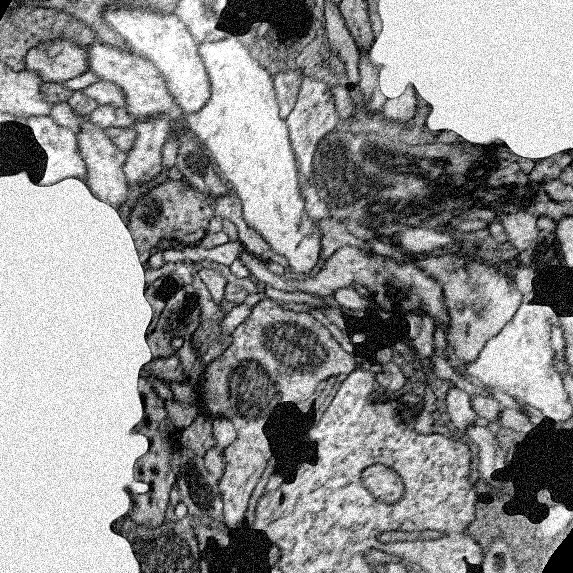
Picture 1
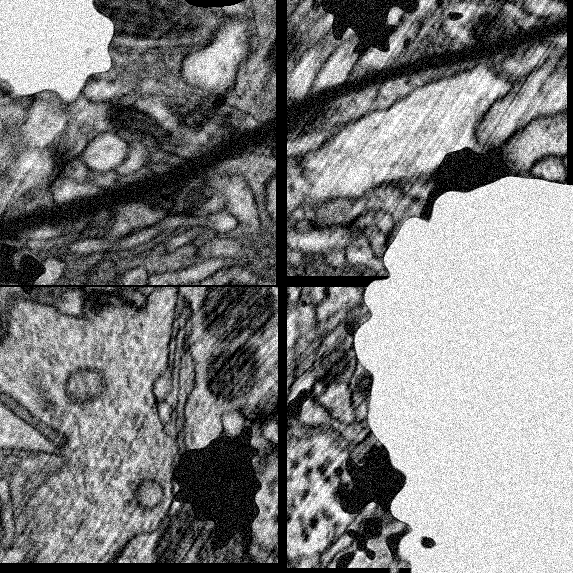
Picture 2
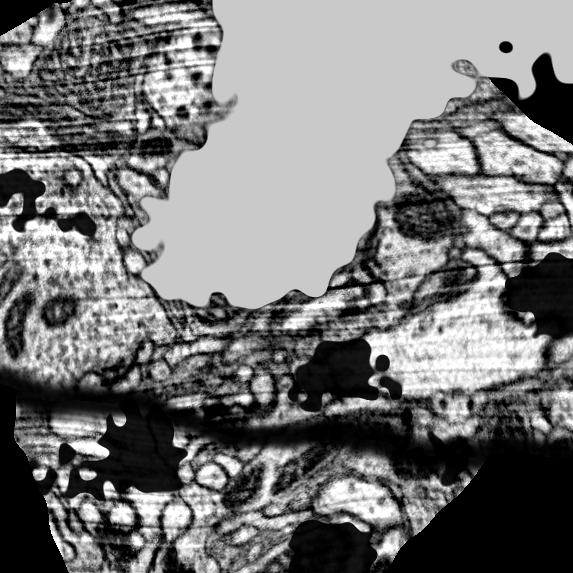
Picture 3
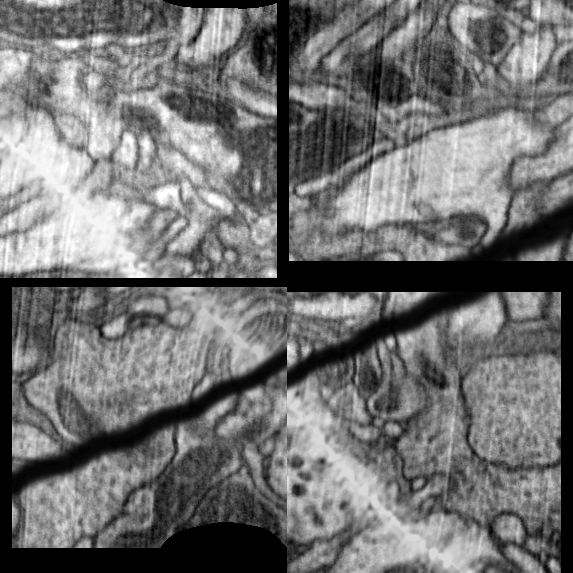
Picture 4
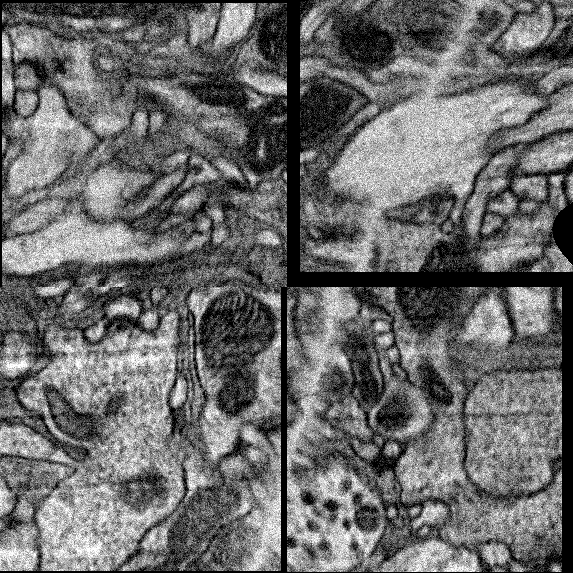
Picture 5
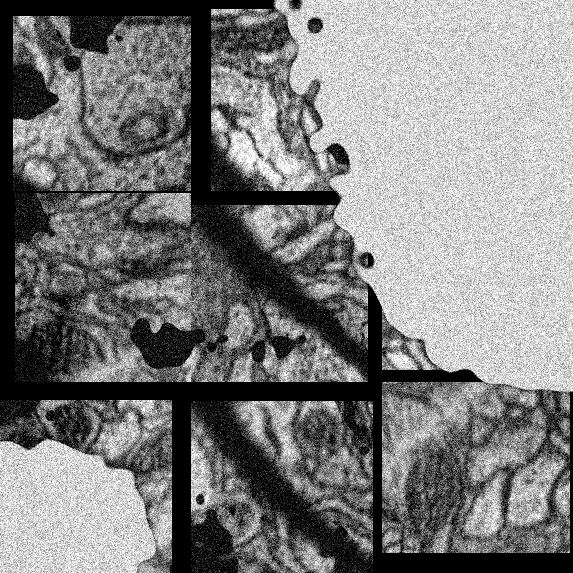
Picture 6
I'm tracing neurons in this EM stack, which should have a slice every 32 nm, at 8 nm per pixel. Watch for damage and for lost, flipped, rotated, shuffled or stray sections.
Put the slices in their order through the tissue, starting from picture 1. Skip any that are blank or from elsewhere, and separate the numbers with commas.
1, 2, 3, 4, 5, 6

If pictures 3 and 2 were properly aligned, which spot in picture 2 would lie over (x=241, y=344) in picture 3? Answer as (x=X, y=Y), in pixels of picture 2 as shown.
(x=237, y=252)

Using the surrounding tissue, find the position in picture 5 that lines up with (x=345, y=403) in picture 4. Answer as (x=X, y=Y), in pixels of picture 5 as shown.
(x=344, y=416)

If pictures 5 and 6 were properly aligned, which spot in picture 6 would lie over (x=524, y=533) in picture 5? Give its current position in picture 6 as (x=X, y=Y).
(x=152, y=186)

